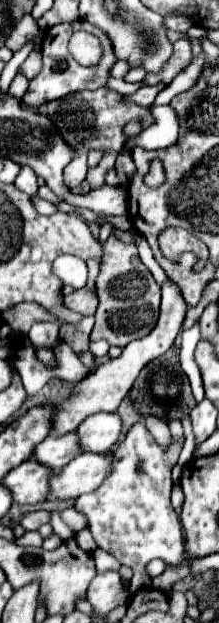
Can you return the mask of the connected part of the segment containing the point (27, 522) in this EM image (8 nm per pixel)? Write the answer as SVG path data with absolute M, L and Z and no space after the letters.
M31 512L31 514L25 514L23 520L21 520L21 526L25 530L39 530L41 524L47 524L51 520L51 514L49 512Z

